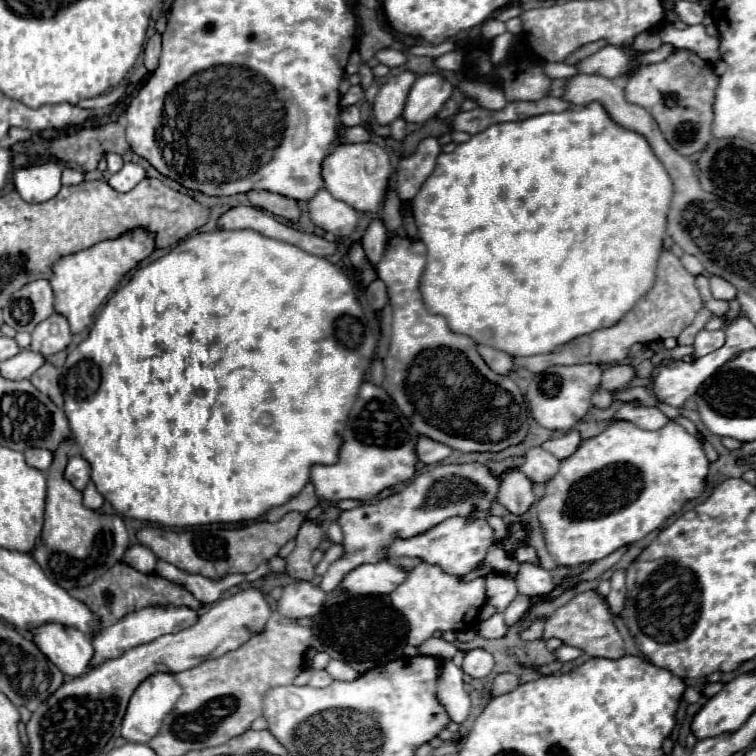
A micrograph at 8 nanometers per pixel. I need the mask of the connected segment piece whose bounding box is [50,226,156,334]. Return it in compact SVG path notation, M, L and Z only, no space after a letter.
M138 226L130 232L124 232L116 238L102 240L86 250L62 256L52 266L50 284L54 288L54 308L58 314L66 316L70 330L74 334L82 332L92 320L96 310L104 304L108 294L118 286L118 282L138 266L140 260L148 258L156 250L156 234L150 234L146 228Z

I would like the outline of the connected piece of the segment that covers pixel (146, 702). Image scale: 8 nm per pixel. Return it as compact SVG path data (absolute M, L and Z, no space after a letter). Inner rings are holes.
M150 676L150 680L144 680L130 698L122 720L122 738L134 744L150 742L180 694L182 688L174 684L174 676Z

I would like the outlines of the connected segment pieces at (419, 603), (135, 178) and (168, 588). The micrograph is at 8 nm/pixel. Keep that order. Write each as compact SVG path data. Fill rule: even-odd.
M420 562L408 578L390 594L390 600L394 608L398 608L408 624L408 644L420 646L428 638L432 638L434 632L446 632L446 630L468 630L478 622L478 612L486 604L486 586L484 578L476 578L470 582L464 582L462 576L446 574L440 566Z
M124 164L124 168L122 170L118 170L116 174L112 174L110 176L110 180L108 180L108 184L116 190L116 192L128 192L128 190L132 190L140 180L144 180L146 178L146 174L144 174L144 170L142 170L142 166L138 166L138 164Z
M118 562L114 564L114 568L110 568L106 574L102 574L100 578L96 578L92 584L84 586L84 588L72 588L70 594L76 600L82 600L84 604L90 606L90 610L94 614L100 616L102 626L110 626L114 622L118 622L122 616L126 616L132 610L140 610L144 606L166 606L166 604L186 604L190 608L194 608L196 612L204 612L206 606L202 602L198 602L184 586L170 582L162 576L158 576L156 572L152 574L142 574L138 570L134 570L132 566Z

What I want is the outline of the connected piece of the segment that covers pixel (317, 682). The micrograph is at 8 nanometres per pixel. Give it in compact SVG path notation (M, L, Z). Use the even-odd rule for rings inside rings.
M314 670L308 684L314 686L314 688L324 688L324 686L330 686L332 684L332 678L328 676L326 670Z

